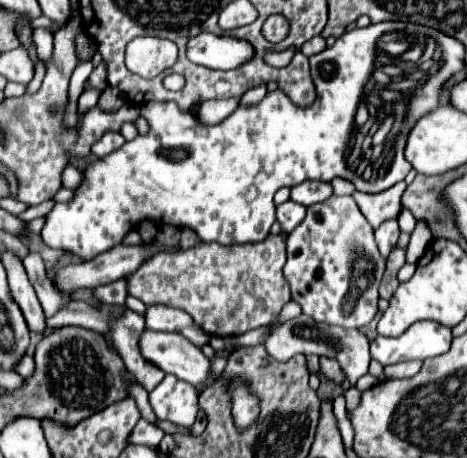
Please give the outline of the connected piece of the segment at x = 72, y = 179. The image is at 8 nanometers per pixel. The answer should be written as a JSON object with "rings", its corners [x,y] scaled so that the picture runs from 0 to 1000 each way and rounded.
{"rings":[[[148,362],[148,367],[139,371],[139,380],[135,380],[135,406],[139,406],[139,410],[169,410],[169,406],[178,402],[178,393],[182,393],[178,371],[169,371],[169,367],[161,367],[161,362]]]}

